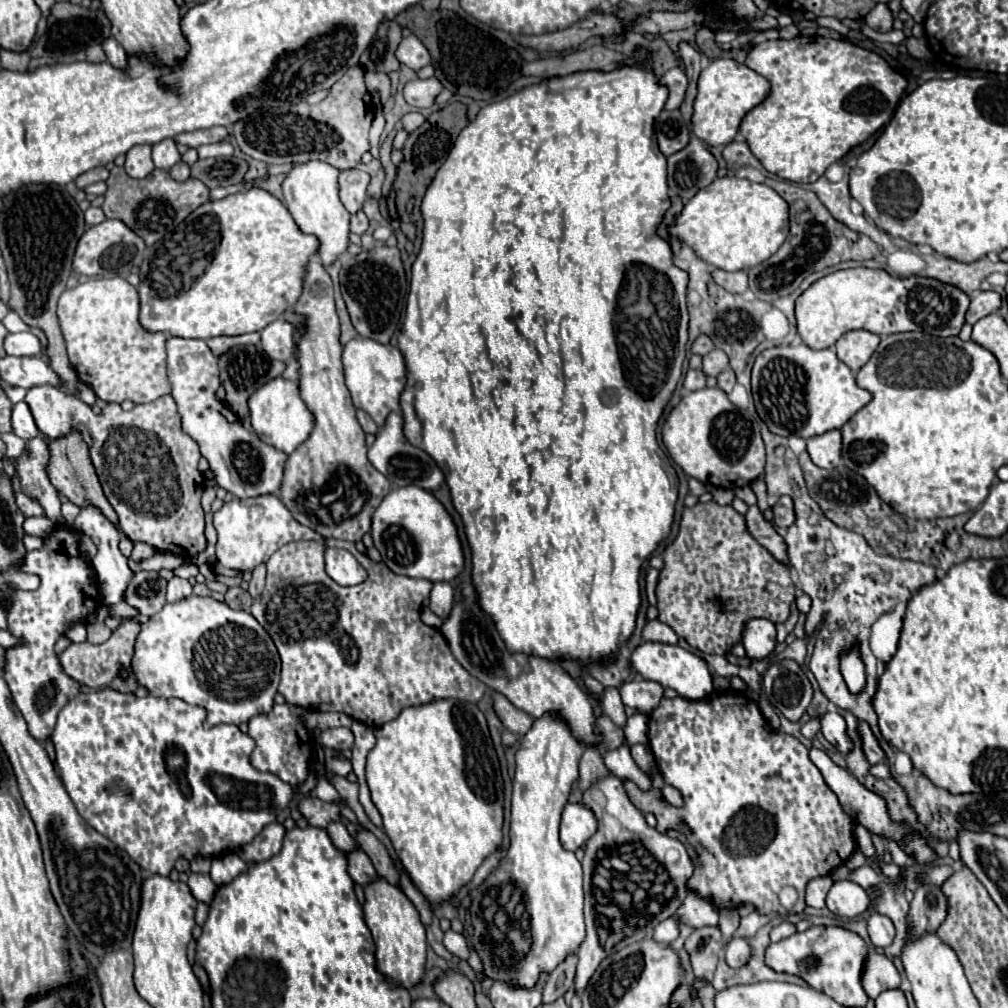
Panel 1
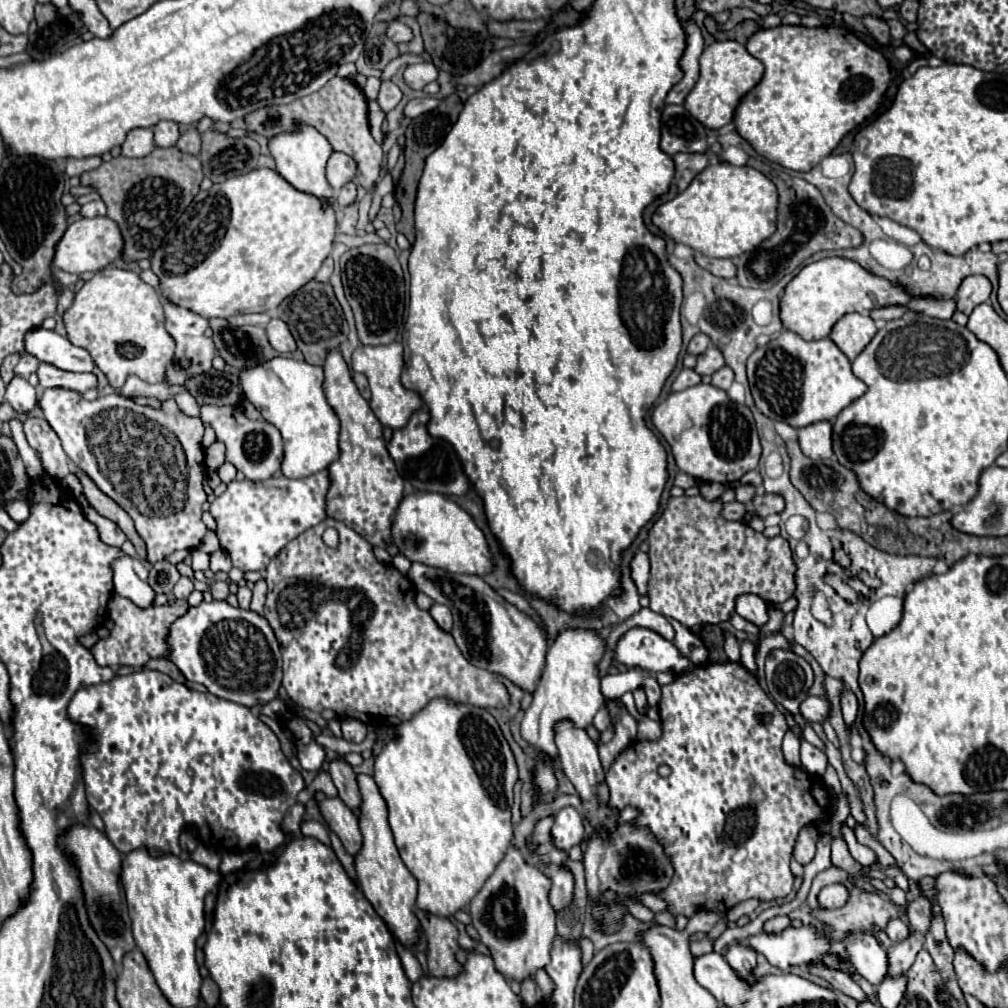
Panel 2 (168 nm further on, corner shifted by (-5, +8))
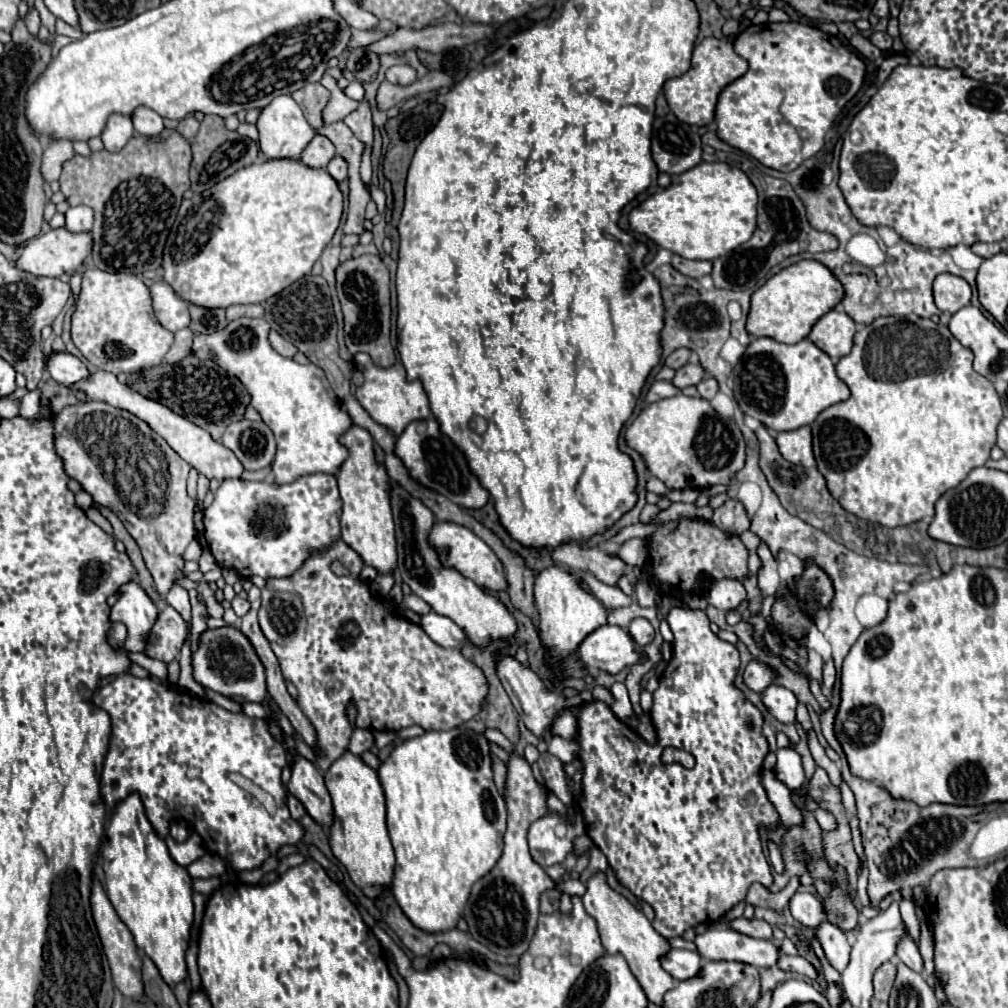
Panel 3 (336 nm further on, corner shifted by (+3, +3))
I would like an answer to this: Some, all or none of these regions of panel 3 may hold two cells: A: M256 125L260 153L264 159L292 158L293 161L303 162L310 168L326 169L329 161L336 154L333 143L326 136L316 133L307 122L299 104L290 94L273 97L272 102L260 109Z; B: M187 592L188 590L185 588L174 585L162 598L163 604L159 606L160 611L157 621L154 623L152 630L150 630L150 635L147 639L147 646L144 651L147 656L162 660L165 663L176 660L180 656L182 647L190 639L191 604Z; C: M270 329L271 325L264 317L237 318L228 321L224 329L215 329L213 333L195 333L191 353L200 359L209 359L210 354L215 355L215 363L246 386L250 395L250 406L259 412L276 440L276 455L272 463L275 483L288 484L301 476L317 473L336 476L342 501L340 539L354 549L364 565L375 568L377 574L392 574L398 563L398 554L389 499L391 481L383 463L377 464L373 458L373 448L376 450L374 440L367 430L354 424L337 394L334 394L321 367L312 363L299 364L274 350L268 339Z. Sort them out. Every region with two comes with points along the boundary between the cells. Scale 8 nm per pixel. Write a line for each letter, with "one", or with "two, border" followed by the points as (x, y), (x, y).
A: two, border (315, 132), (300, 152), (300, 160)
B: two, border (163, 604), (171, 605), (189, 621)
C: two, border (353, 423), (339, 439), (347, 448), (348, 455), (342, 462), (336, 475)

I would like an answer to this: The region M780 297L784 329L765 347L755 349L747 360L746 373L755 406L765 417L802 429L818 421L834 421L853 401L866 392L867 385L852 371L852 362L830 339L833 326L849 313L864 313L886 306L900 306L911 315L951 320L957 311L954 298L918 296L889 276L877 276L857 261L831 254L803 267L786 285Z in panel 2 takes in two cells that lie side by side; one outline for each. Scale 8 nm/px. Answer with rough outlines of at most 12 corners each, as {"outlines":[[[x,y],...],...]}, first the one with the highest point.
{"outlines":[[[832,254],[780,297],[783,328],[829,337],[849,313],[900,306],[951,320],[954,298],[914,295]],[[781,331],[749,356],[765,417],[834,421],[867,385],[830,337]]]}

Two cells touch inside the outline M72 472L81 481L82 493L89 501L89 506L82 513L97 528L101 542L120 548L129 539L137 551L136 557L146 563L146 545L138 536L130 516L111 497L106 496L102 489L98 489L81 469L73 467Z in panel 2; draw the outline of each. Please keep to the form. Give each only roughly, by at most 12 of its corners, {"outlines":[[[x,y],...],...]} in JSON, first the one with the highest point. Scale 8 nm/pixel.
{"outlines":[[[81,469],[72,472],[83,485],[89,506],[116,523],[146,563],[146,545],[134,521],[111,497],[98,489]],[[91,506],[82,510],[101,542],[120,548],[128,540],[116,523]]]}

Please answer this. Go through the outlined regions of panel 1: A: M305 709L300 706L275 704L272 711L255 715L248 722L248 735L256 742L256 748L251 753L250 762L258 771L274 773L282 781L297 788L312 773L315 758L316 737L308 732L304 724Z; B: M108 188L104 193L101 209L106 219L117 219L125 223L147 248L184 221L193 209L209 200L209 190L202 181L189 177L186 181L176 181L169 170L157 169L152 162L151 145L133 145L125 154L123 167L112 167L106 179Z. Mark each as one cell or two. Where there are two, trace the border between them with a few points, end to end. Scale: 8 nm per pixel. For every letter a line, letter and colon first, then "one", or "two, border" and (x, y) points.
A: one
B: two, border (123, 167), (134, 178), (146, 176), (154, 167)

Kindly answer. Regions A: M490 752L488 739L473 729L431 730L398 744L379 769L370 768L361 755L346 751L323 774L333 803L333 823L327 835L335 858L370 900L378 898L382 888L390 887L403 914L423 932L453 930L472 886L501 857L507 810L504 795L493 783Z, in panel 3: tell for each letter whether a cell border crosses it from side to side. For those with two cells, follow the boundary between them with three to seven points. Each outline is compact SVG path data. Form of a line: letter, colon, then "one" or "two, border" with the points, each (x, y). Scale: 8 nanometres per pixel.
A: two, border (377, 769), (378, 780), (385, 802), (386, 830), (395, 856), (390, 886)

